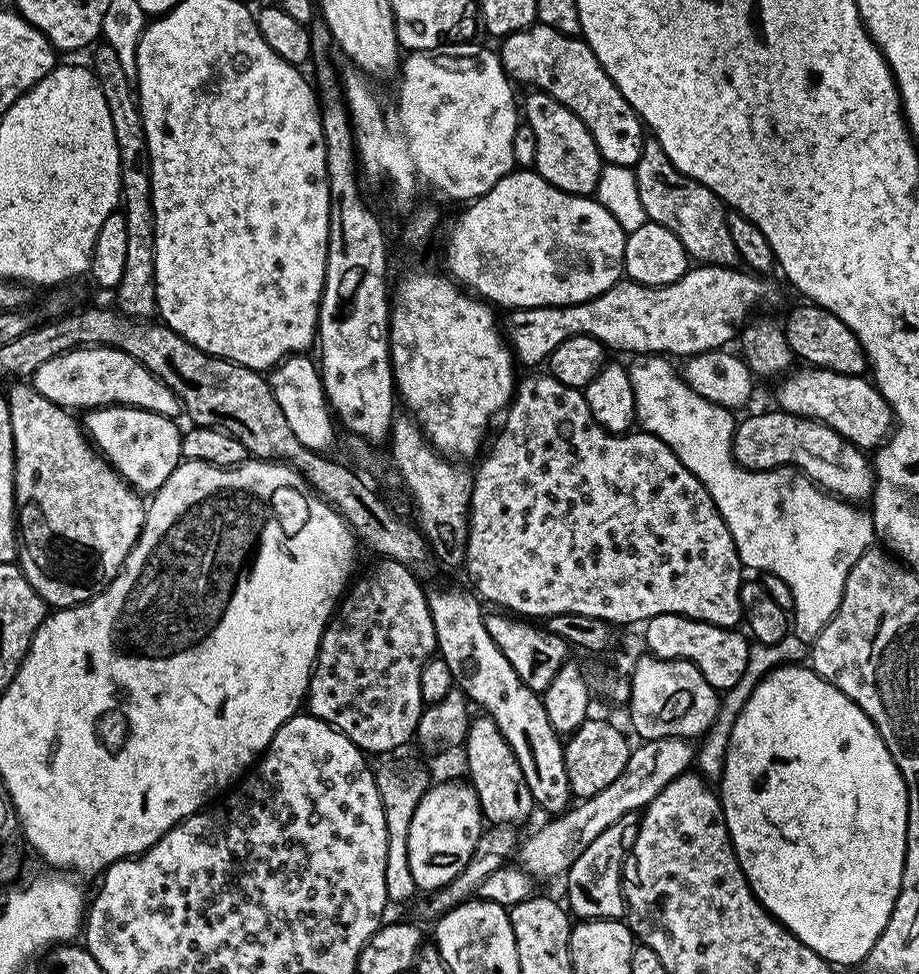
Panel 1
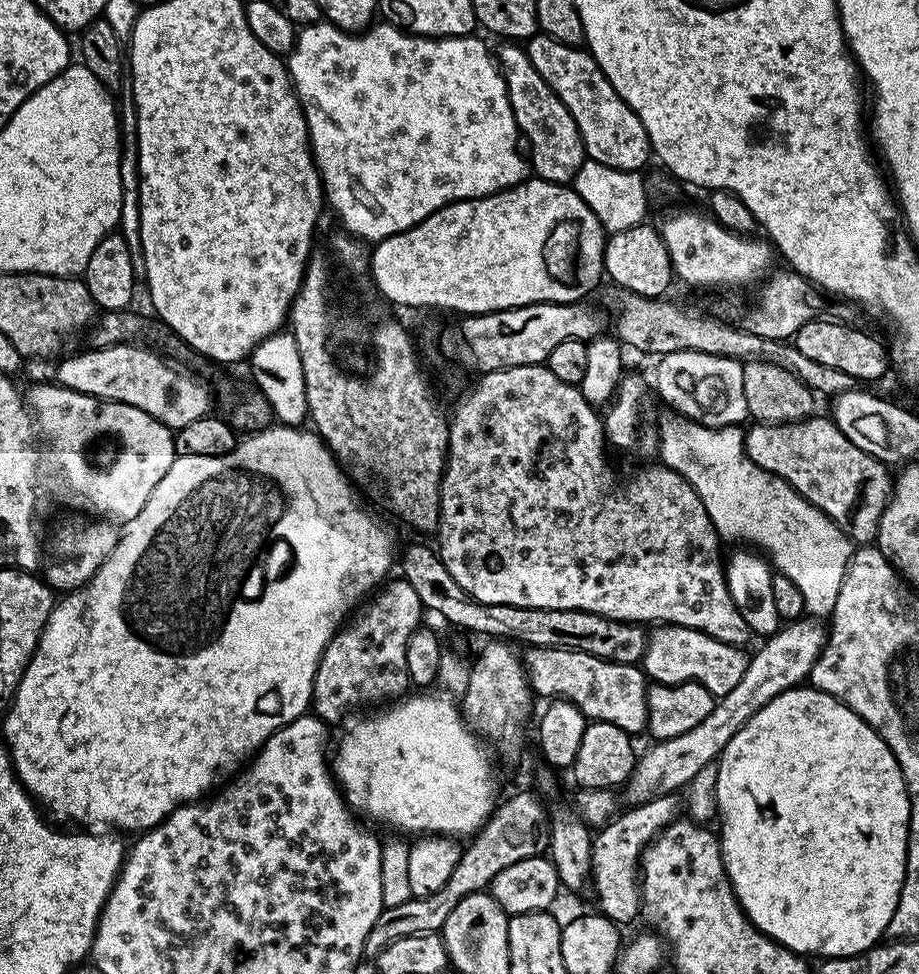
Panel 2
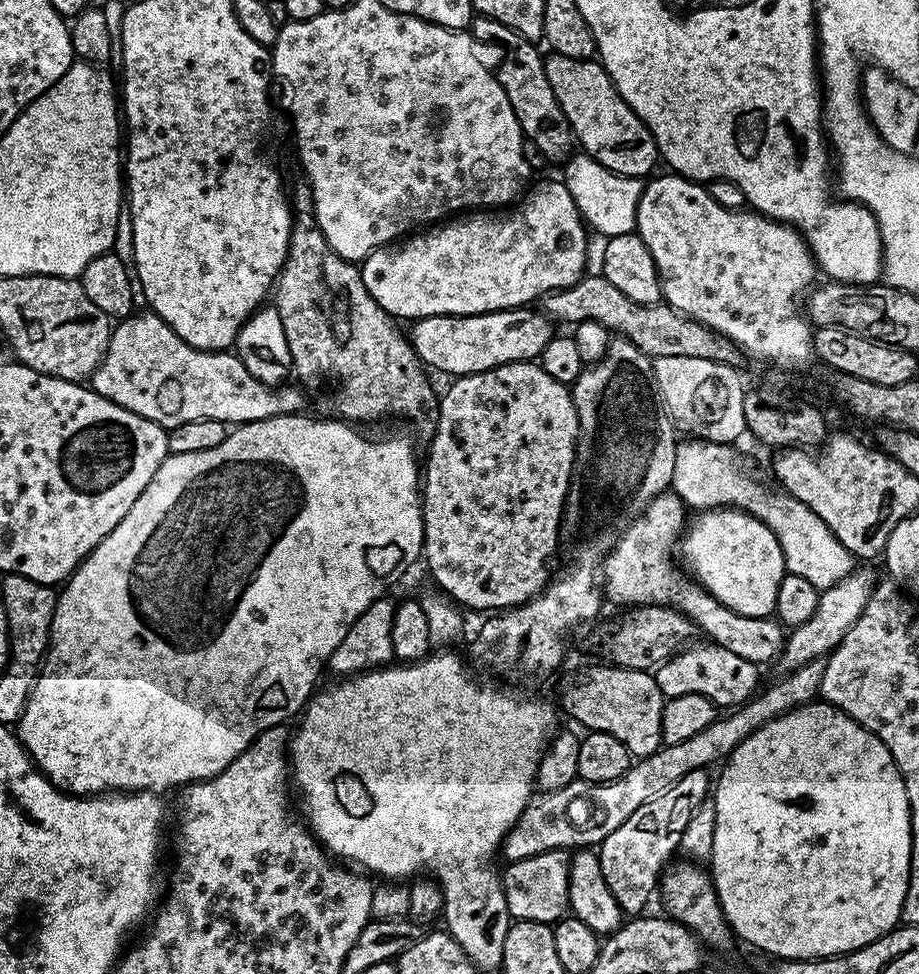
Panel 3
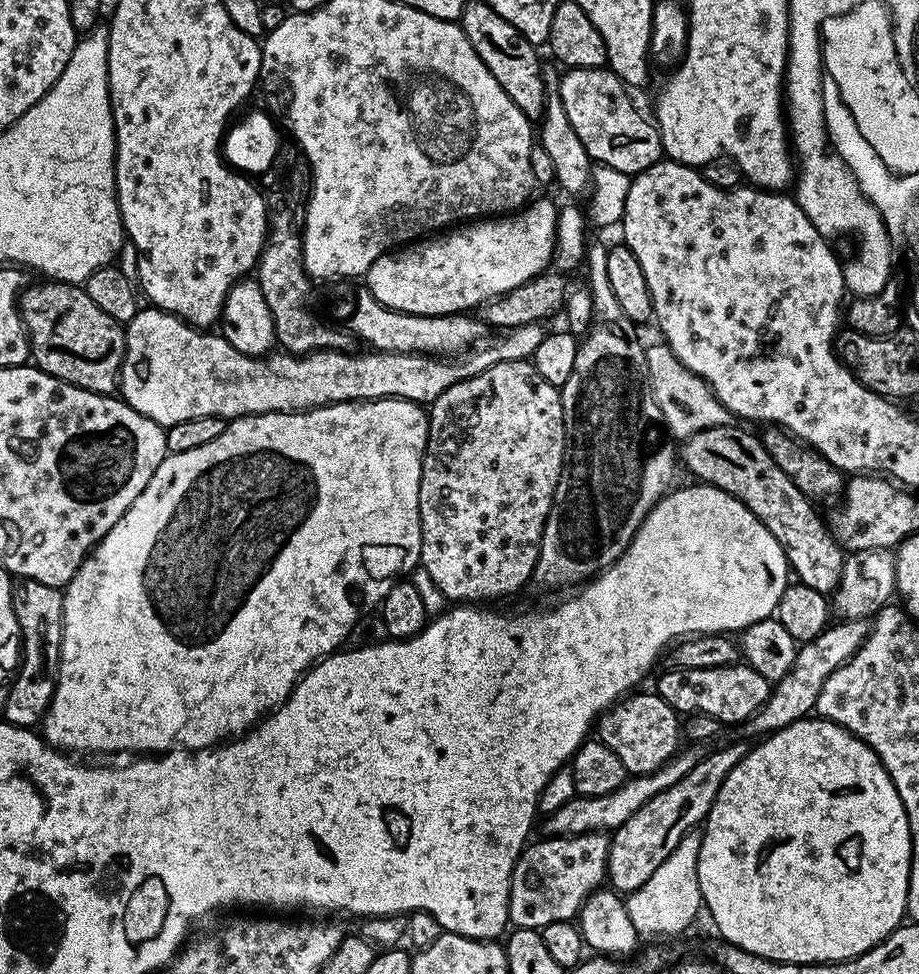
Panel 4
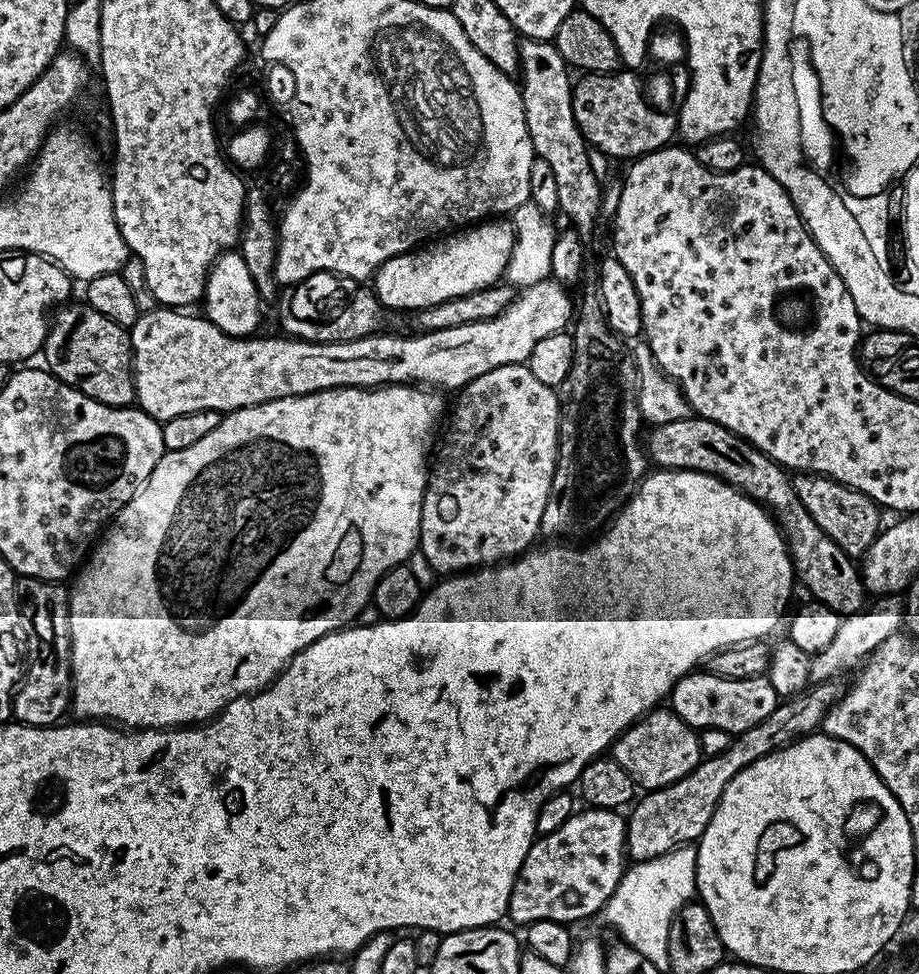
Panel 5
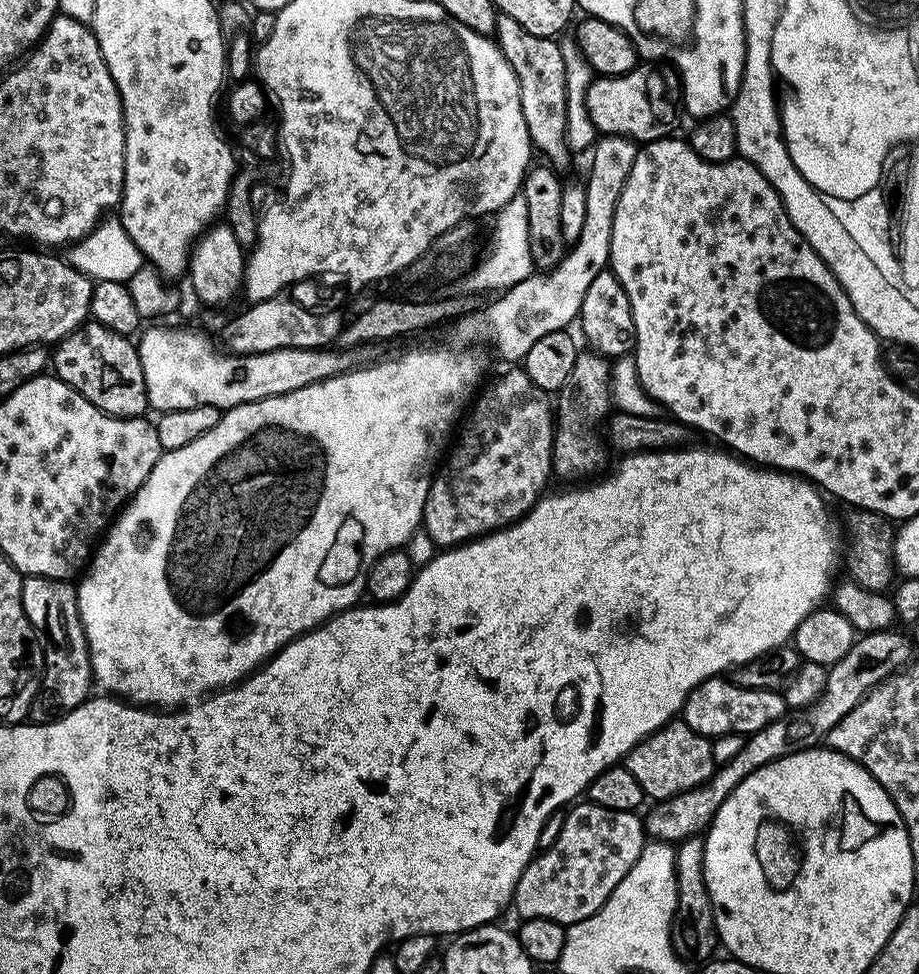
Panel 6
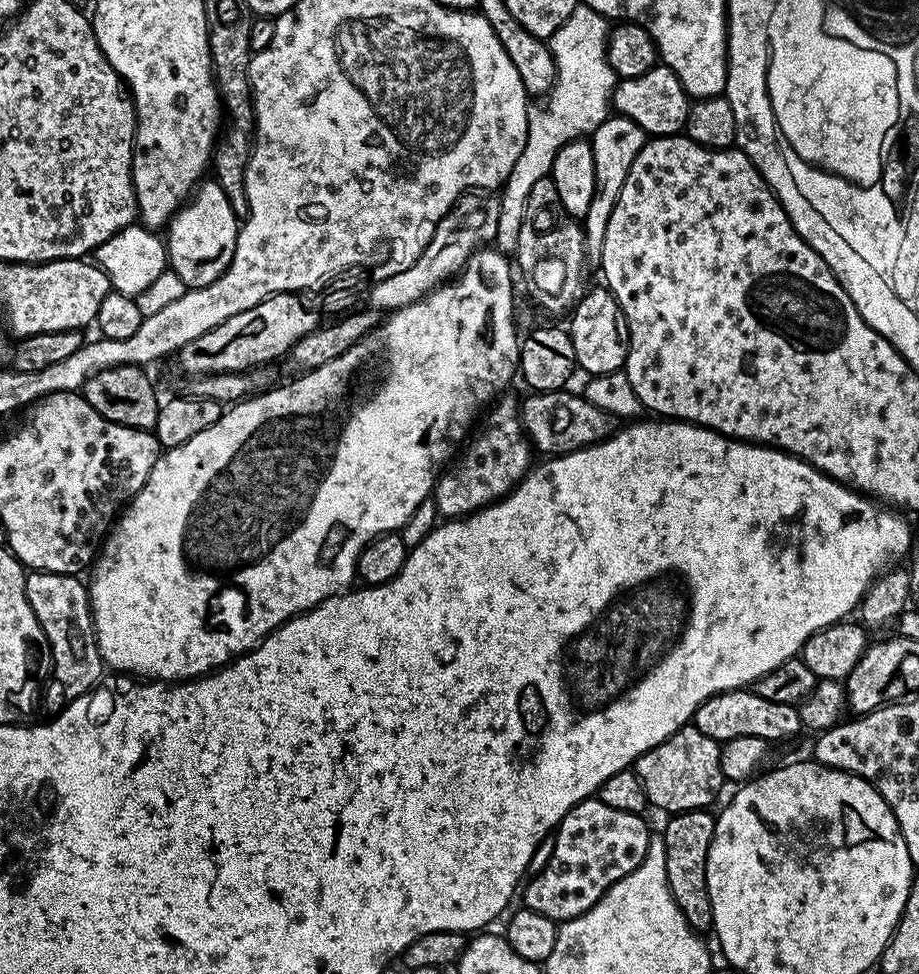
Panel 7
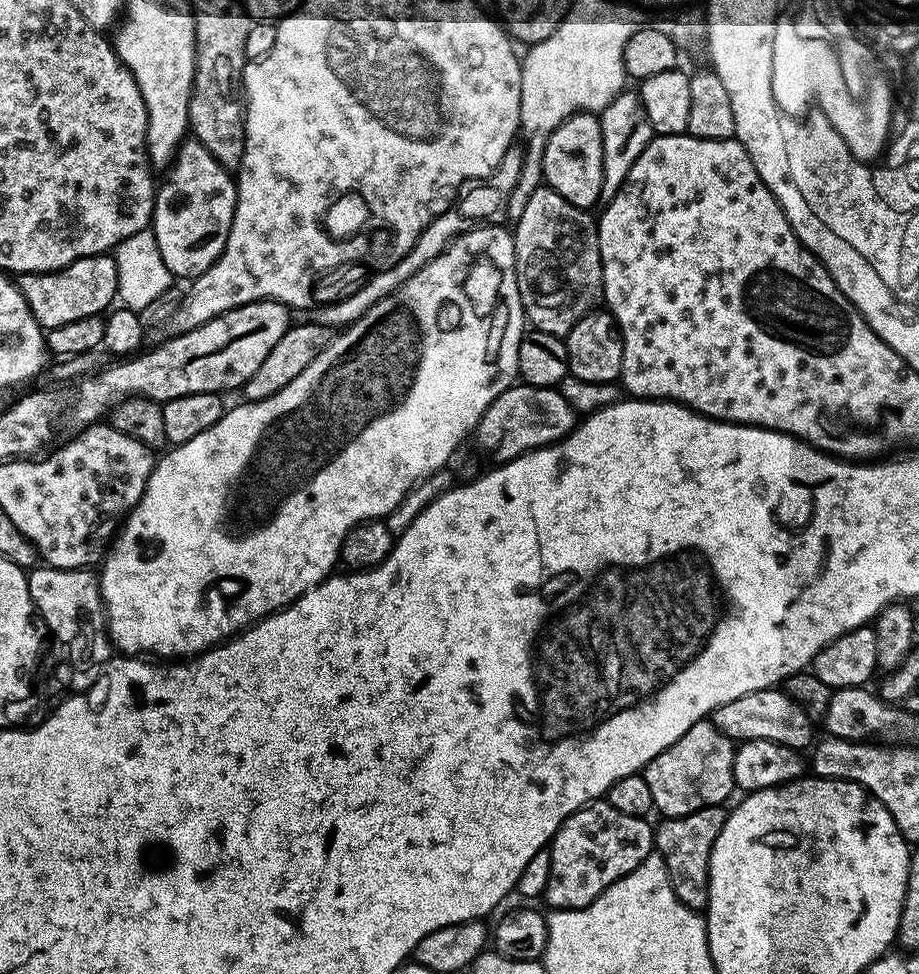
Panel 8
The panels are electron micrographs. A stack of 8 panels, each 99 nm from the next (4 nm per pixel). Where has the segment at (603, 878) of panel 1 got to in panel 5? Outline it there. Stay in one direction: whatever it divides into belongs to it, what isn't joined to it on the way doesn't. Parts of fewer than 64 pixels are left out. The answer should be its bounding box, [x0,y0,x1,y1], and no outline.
[626,679,842,862]

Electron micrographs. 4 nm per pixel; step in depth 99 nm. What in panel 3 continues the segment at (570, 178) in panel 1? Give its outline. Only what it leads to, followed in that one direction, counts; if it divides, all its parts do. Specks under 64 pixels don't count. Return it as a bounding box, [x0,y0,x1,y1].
[470,15,574,161]

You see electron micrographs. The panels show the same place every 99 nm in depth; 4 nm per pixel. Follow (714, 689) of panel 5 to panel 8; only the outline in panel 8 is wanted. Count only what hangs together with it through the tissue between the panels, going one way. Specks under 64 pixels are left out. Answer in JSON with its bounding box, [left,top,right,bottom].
[710,687,814,750]

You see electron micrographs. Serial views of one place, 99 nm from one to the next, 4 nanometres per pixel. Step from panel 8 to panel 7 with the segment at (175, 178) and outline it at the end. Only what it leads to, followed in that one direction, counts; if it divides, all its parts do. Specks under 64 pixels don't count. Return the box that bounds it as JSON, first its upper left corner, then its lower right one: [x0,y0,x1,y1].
[166,179,241,289]

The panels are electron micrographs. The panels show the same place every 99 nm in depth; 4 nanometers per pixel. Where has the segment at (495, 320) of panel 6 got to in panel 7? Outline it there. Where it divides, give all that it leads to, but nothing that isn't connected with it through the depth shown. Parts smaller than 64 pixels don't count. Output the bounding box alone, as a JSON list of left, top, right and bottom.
[582,114,646,261]

